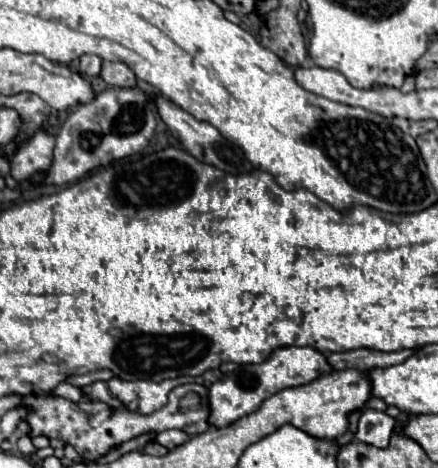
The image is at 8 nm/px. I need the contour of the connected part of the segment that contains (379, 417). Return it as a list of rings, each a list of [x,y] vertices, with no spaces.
[[[366,409],[366,413],[362,413],[362,417],[358,421],[358,431],[354,433],[354,439],[384,449],[390,441],[394,425],[396,425],[396,421],[392,417],[388,417],[386,413]]]

